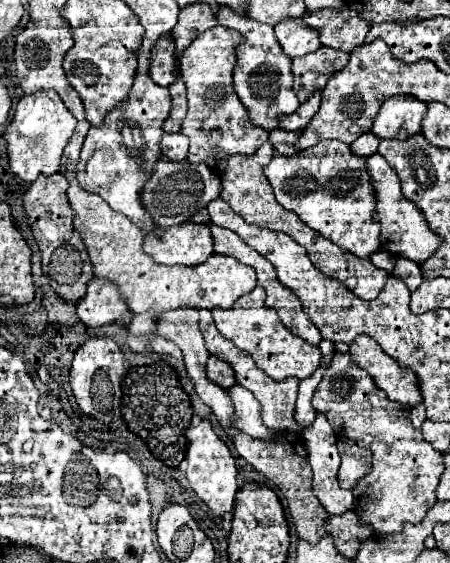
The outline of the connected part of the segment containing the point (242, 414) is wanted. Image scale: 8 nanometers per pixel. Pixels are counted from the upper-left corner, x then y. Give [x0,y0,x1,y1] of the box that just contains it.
[227,385,271,439]

